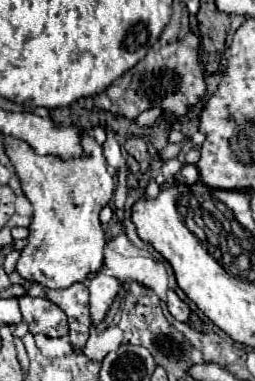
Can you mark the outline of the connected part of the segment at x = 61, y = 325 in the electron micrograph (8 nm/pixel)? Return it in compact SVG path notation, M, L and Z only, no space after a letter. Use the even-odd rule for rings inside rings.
M19 297L21 315L29 325L31 335L43 333L45 337L65 337L69 331L65 313L43 297Z

